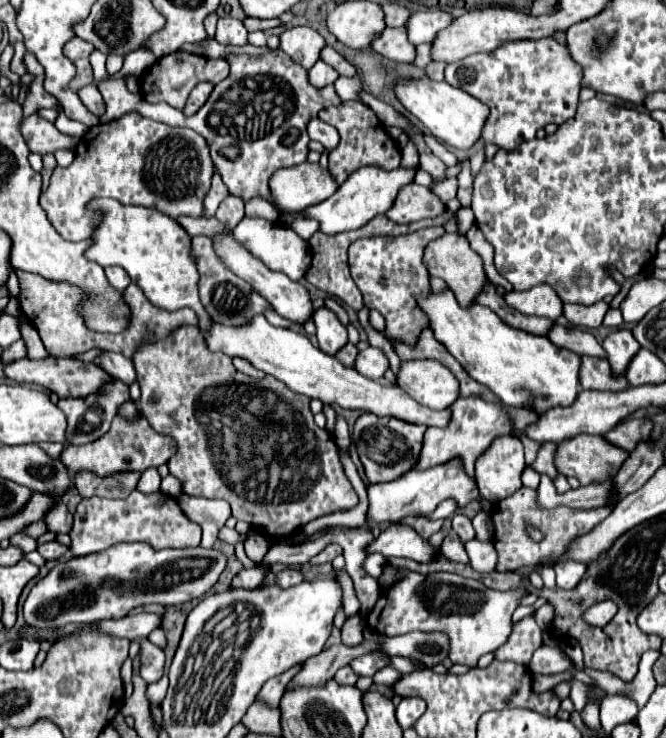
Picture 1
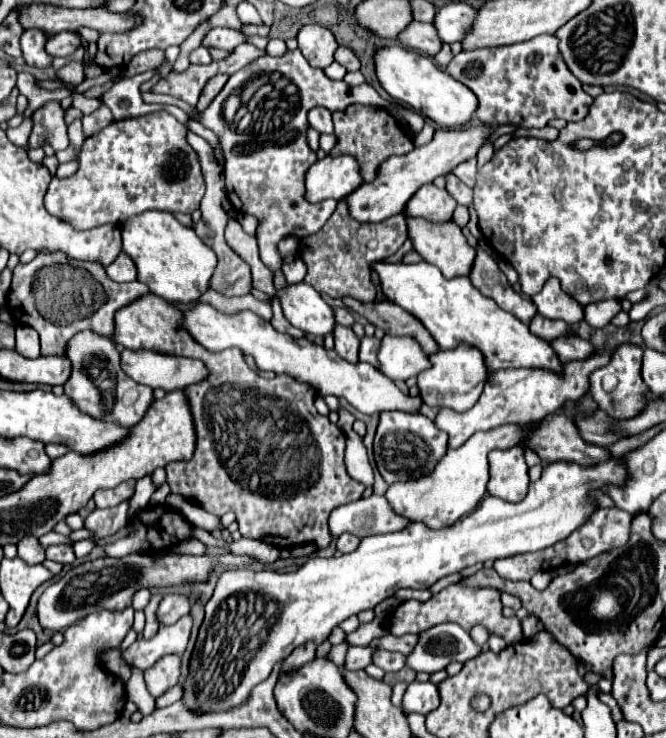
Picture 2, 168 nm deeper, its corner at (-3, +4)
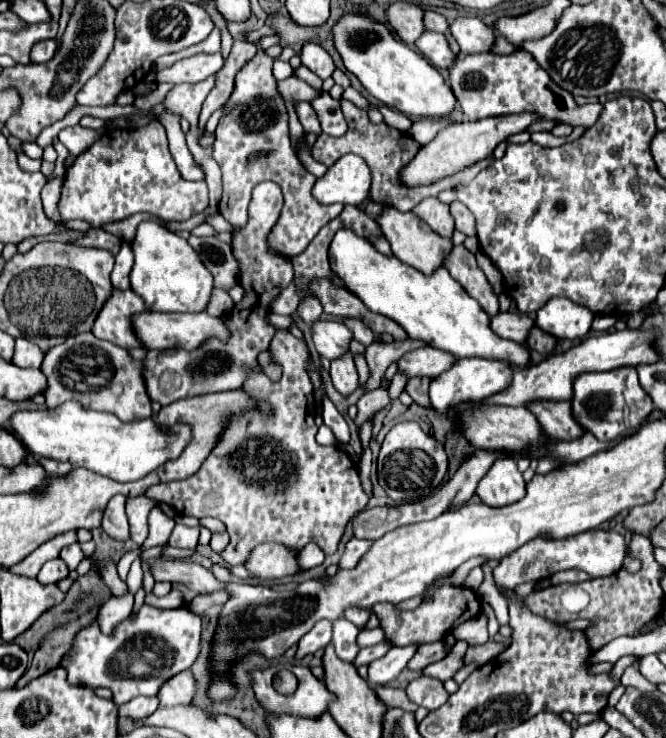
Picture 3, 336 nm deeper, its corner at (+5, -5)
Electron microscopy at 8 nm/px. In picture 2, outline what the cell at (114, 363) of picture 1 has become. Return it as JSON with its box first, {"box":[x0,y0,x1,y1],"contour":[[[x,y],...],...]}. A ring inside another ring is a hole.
{"box":[122,351,208,393],"contour":[[[122,351],[122,369],[128,377],[132,377],[136,383],[148,385],[152,389],[160,387],[166,393],[184,389],[192,383],[198,383],[208,377],[208,369],[200,359],[188,359],[188,357],[172,357],[172,355],[160,355],[158,351]]]}

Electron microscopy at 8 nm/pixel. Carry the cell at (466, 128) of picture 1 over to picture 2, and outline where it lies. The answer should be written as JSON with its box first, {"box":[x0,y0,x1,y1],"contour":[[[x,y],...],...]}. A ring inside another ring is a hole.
{"box":[374,45,478,129],"contour":[[[392,45],[382,47],[374,53],[374,65],[380,85],[392,99],[412,107],[416,113],[424,113],[428,119],[444,129],[458,129],[470,123],[478,107],[476,95],[466,85],[444,73],[432,57],[426,57],[424,53],[406,49],[402,45]]]}

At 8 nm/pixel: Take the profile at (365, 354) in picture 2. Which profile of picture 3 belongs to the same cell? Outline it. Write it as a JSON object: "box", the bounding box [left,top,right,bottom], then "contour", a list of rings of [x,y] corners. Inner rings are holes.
{"box":[364,340,424,392],"contour":[[[406,340],[406,342],[372,342],[366,352],[364,352],[364,358],[368,362],[368,368],[370,368],[370,376],[368,376],[368,382],[364,384],[364,392],[368,390],[376,390],[380,386],[380,380],[384,378],[384,372],[386,368],[398,360],[400,354],[408,352],[408,350],[414,350],[418,346],[424,346],[416,340]]]}

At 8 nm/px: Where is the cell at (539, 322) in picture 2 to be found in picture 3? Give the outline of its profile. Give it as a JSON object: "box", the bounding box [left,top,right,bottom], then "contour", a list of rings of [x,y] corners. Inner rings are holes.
{"box":[492,312,534,344],"contour":[[[500,312],[492,318],[492,330],[506,340],[514,340],[518,344],[524,344],[528,338],[528,332],[534,328],[534,320],[528,314],[518,312]]]}

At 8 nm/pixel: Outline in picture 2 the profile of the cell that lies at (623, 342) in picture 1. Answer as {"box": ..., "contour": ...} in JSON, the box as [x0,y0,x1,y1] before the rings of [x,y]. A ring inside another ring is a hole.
{"box":[590,343,648,421],"contour":[[[630,343],[620,345],[614,351],[612,361],[608,363],[608,367],[602,367],[602,369],[598,369],[598,371],[594,371],[590,375],[590,395],[592,395],[592,399],[596,399],[598,409],[608,411],[608,415],[612,415],[618,421],[632,419],[638,413],[642,413],[644,407],[646,407],[646,403],[648,403],[644,399],[644,393],[648,393],[648,387],[646,387],[646,383],[640,377],[640,367],[642,367],[642,349],[636,347],[636,345],[630,345]],[[606,375],[616,375],[616,379],[618,379],[618,385],[612,391],[606,391],[604,385],[602,385],[602,381],[604,381]]]}

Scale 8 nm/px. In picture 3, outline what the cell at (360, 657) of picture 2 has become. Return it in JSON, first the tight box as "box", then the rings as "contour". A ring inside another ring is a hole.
{"box":[354,642,392,668],"contour":[[[382,642],[382,644],[376,644],[376,646],[370,646],[370,648],[362,648],[360,652],[358,652],[358,656],[354,658],[354,666],[356,668],[360,668],[360,666],[368,666],[370,662],[374,662],[374,660],[378,660],[378,658],[382,658],[388,650],[390,650],[390,646],[392,644],[388,644],[388,642]]]}

